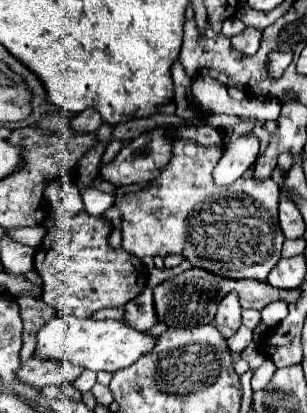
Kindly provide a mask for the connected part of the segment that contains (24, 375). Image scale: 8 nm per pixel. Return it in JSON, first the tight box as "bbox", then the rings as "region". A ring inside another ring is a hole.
{"bbox":[16,359,84,389],"region":[[[28,359],[16,371],[16,379],[34,387],[42,389],[46,385],[60,385],[74,381],[84,369],[74,369],[74,365],[46,365],[46,361]]]}

